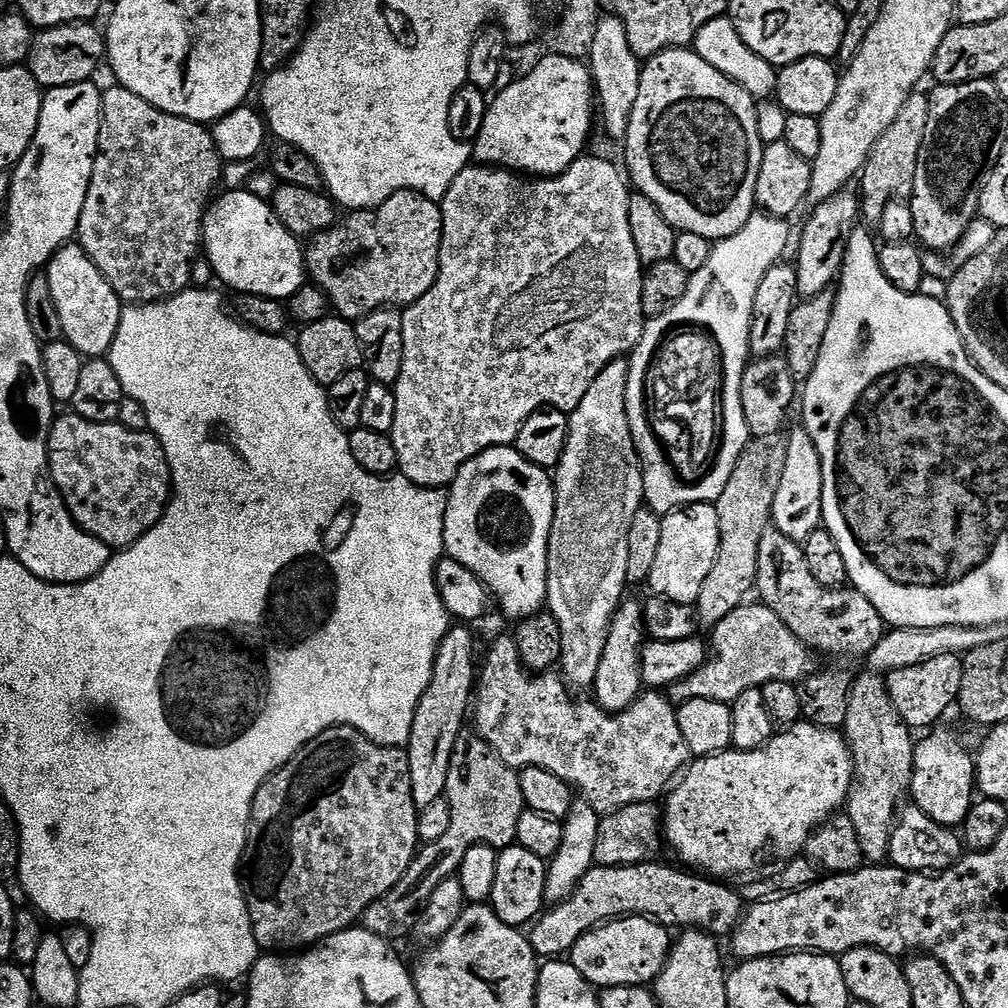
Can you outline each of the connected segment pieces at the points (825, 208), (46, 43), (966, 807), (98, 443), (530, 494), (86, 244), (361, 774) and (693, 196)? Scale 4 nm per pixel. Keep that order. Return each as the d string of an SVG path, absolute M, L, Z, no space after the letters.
M852 190L834 194L811 210L812 217L805 222L801 232L799 229L800 245L796 248L796 260L794 260L800 298L814 298L814 294L825 292L837 283L846 258L846 246L850 242L850 234L856 229L862 216L859 195Z
M92 22L63 24L37 31L32 38L32 48L28 52L26 67L32 77L40 83L41 89L87 84L93 79L100 60L106 56L106 36L96 29Z
M932 730L927 733L928 736L924 741L915 745L916 753L914 754L914 766L912 767L912 787L910 789L911 803L918 810L922 810L922 814L926 814L926 818L934 818L934 822L938 822L947 828L956 828L963 825L966 814L970 814L974 803L974 797L977 795L976 786L976 762L973 753L964 749L964 744L952 732L936 732L940 730Z
M75 414L57 415L48 431L48 468L64 505L83 532L98 538L113 550L129 548L162 518L172 494L172 475L162 442L150 431L126 430L119 422L95 424Z
M515 446L491 448L474 458L470 458L470 462L466 462L462 466L460 473L452 480L447 493L448 505L446 506L446 518L444 519L445 553L451 559L462 562L462 566L466 566L466 570L474 570L474 574L485 584L489 593L494 597L495 603L497 600L500 603L501 610L506 615L513 616L513 621L525 620L527 616L532 616L534 613L541 611L545 607L548 598L548 543L550 542L550 526L554 522L554 506L556 505L556 486L549 469L534 466L526 458L522 458L522 454Z
M119 86L104 88L100 98L100 133L98 134L98 150L96 151L96 161L94 162L94 174L90 178L90 190L86 194L86 202L82 206L80 221L76 227L75 239L78 241L82 250L102 270L106 282L117 292L118 298L125 305L129 304L152 304L155 300L165 300L167 296L176 296L183 292L185 288L193 283L192 280L192 263L199 257L202 252L202 241L204 238L204 214L208 211L209 204L214 199L214 193L217 191L216 183L220 180L220 167L222 161L218 150L214 146L214 138L211 131L205 125L178 118L174 114L166 114L150 102L138 98L130 90Z
M337 726L318 734L290 762L286 762L258 790L252 803L252 817L248 823L248 841L244 847L242 861L242 883L244 897L248 903L250 922L254 930L256 944L268 954L292 954L297 950L315 946L335 932L353 927L363 917L364 912L378 898L382 898L406 874L410 862L418 851L418 809L414 802L412 783L410 782L410 762L407 751L403 747L388 748L385 744L375 744L369 736L363 736L357 728Z
M691 47L687 48L667 48L656 56L647 57L646 63L640 69L640 85L638 86L638 102L634 102L634 114L630 114L630 126L626 130L622 147L624 147L624 160L628 163L626 176L630 181L631 187L640 192L676 228L677 233L689 232L690 234L702 234L702 238L710 241L725 240L742 226L754 214L756 208L756 183L758 182L758 166L762 166L762 154L764 153L764 143L758 138L758 118L756 117L757 101L742 86L738 86L726 74L714 70L710 62L706 62Z

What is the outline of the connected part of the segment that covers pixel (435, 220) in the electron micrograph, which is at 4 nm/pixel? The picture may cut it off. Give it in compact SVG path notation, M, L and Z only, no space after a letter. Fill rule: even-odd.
M402 190L398 194L386 198L386 202L382 202L379 208L352 210L345 216L348 216L345 220L343 217L330 230L319 232L318 235L311 237L306 244L306 272L311 283L317 284L324 291L326 296L330 298L333 309L345 320L353 322L361 320L366 314L385 306L407 306L418 298L422 298L422 294L426 294L430 290L430 286L434 286L440 269L440 247L442 246L442 214L440 213L440 204L437 201L426 198L420 192Z

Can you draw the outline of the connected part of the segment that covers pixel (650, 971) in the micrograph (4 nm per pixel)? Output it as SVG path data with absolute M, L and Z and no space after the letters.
M626 916L592 928L572 947L570 962L597 989L610 986L651 985L668 962L670 932L646 916Z

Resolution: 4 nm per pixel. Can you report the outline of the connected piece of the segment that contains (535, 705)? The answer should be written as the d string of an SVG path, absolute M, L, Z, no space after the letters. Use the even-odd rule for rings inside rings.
M515 635L500 636L482 656L482 667L474 689L474 730L495 750L498 758L506 762L506 766L517 770L538 766L542 770L550 770L550 774L558 774L558 778L571 784L579 795L580 792L584 795L581 796L583 803L601 814L616 812L631 804L659 801L673 781L685 771L690 760L686 738L682 738L671 699L659 691L648 690L626 710L611 713L599 708L595 699L576 701L571 694L559 671L533 674L525 668L518 654Z

